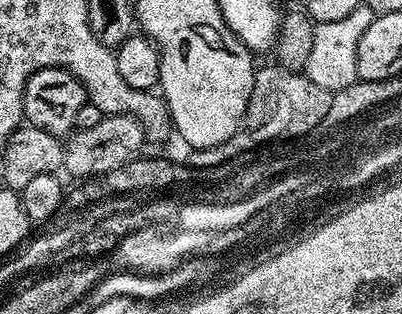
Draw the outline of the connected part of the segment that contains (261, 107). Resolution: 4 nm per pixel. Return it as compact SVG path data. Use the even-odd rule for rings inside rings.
M273 67L274 69L259 68L254 74L254 86L252 87L252 95L248 99L248 107L246 114L242 120L242 126L236 131L236 135L232 135L232 139L228 139L224 143L220 143L216 147L208 147L207 149L190 149L184 161L187 165L194 169L206 169L216 167L226 162L233 162L241 153L246 153L249 149L254 149L257 145L262 145L265 141L274 141L277 137L286 136L287 139L297 139L302 137L306 132L311 131L312 127L318 128L318 139L324 131L324 121L322 117L326 117L326 111L330 113L330 103L336 101L336 97L318 97L318 87L316 83L312 83L312 79L308 79L301 72L291 71L281 67Z

